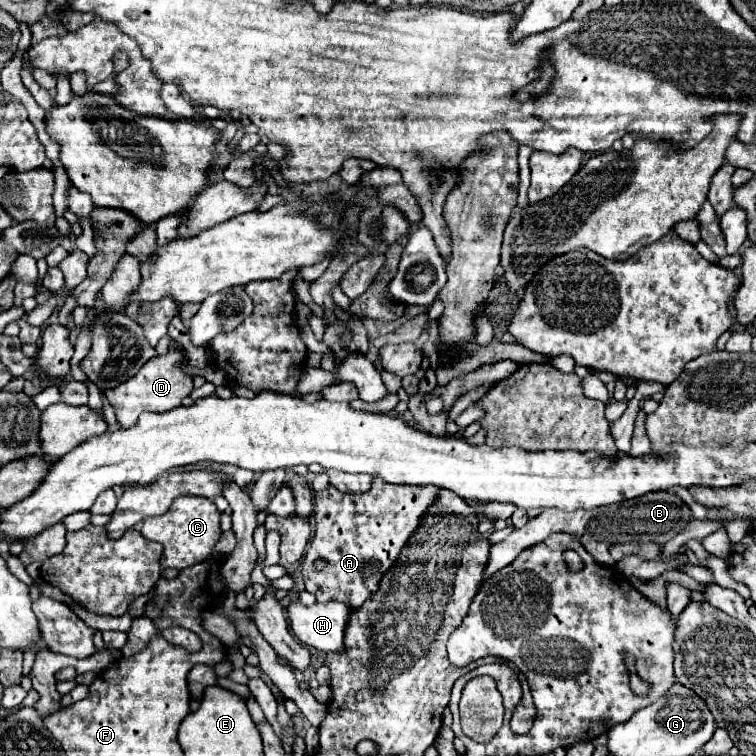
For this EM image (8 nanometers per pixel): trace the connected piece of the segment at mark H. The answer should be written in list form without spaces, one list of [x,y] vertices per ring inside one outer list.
[[[293,601],[287,607],[293,635],[307,647],[317,651],[343,651],[343,633],[351,609],[345,603],[329,601],[311,607]]]

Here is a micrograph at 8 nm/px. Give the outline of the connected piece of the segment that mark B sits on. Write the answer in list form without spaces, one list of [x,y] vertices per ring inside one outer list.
[[[647,493],[645,497],[637,497],[633,501],[623,501],[621,505],[607,505],[597,509],[577,509],[573,513],[565,513],[561,509],[545,509],[543,515],[529,519],[529,523],[523,529],[513,529],[513,533],[503,539],[501,543],[491,545],[489,565],[485,567],[485,577],[491,577],[505,565],[509,565],[523,549],[545,541],[551,533],[575,533],[587,553],[593,555],[593,559],[599,565],[613,565],[613,559],[609,555],[609,547],[615,543],[627,543],[627,541],[657,541],[667,543],[673,533],[679,533],[691,519],[691,509],[675,495],[675,493]]]

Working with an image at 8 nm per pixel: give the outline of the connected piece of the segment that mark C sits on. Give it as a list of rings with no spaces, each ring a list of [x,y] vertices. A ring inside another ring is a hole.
[[[179,497],[173,501],[171,509],[161,515],[161,517],[147,517],[141,527],[141,535],[157,541],[163,545],[163,555],[161,555],[161,567],[173,567],[173,569],[185,569],[191,565],[197,565],[205,561],[215,543],[221,537],[219,529],[219,517],[221,513],[217,511],[215,503],[207,497]]]

